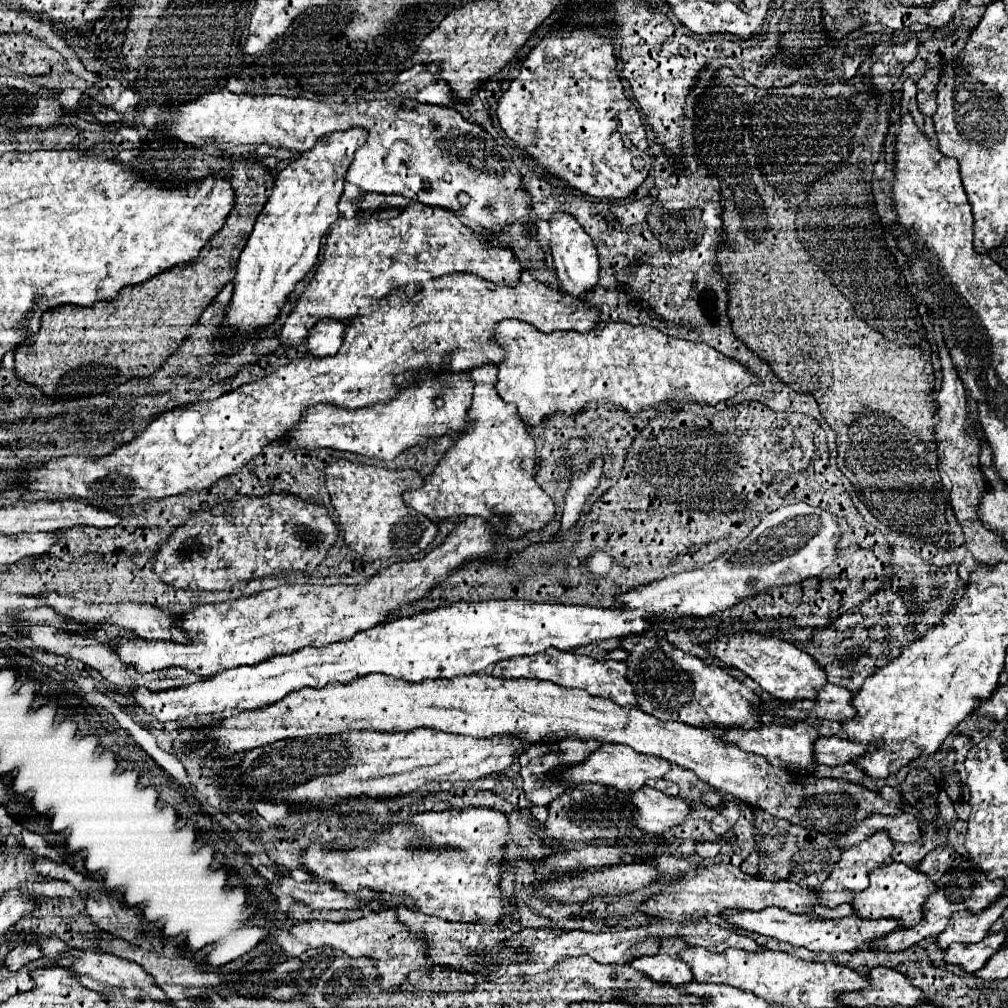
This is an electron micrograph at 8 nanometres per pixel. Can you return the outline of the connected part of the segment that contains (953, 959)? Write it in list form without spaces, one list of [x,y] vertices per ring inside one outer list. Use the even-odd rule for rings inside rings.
[[[1004,931],[990,933],[980,943],[952,943],[946,949],[946,963],[962,965],[968,973],[976,973],[980,967],[986,965],[986,961],[1006,943]]]

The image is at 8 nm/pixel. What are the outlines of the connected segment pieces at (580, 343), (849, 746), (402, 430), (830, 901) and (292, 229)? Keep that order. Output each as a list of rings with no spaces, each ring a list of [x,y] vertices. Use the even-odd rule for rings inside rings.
[[[508,319],[496,325],[496,341],[506,349],[506,355],[502,359],[502,363],[498,365],[498,381],[496,381],[496,391],[498,395],[504,399],[504,403],[514,403],[518,409],[520,419],[524,421],[524,425],[534,427],[538,425],[542,419],[554,415],[554,413],[566,413],[566,415],[578,415],[582,411],[586,411],[586,407],[590,403],[612,403],[618,409],[624,409],[630,417],[640,415],[640,411],[644,411],[646,407],[656,407],[658,403],[666,403],[666,401],[694,401],[700,405],[716,405],[720,401],[726,401],[730,397],[734,397],[736,393],[744,391],[746,387],[750,387],[752,383],[756,383],[758,379],[754,379],[754,371],[746,371],[746,367],[742,367],[740,361],[730,359],[726,355],[722,355],[720,351],[716,351],[714,347],[706,345],[706,343],[696,343],[696,341],[684,341],[684,339],[676,339],[670,335],[664,335],[662,331],[650,327],[650,325],[630,325],[630,323],[604,323],[598,325],[596,329],[588,331],[588,333],[576,333],[576,331],[554,331],[554,333],[542,333],[536,327],[524,323],[524,321],[516,321],[516,319]]]
[[[820,737],[814,743],[814,757],[822,765],[844,765],[846,761],[856,761],[864,753],[876,751],[876,745],[864,745],[858,741],[850,741],[844,737]]]
[[[422,373],[418,381],[410,381],[406,375],[398,375],[396,383],[402,389],[388,403],[378,403],[364,409],[340,409],[332,405],[308,409],[300,423],[286,435],[286,439],[290,439],[292,445],[298,443],[298,447],[306,449],[330,447],[390,461],[404,449],[424,443],[428,437],[440,437],[446,431],[460,433],[466,427],[466,411],[470,407],[472,395],[472,381],[466,373]],[[436,397],[444,401],[442,407],[434,405]]]
[[[876,831],[872,837],[864,839],[858,845],[852,845],[850,849],[846,849],[840,857],[840,861],[836,863],[834,871],[830,873],[830,877],[822,883],[820,891],[820,905],[826,907],[838,907],[840,903],[852,903],[854,895],[858,895],[858,891],[866,889],[866,877],[872,869],[890,863],[892,859],[892,851],[894,851],[894,841],[890,839],[890,835],[886,835],[886,831]]]
[[[360,127],[346,129],[340,133],[330,133],[322,139],[318,139],[318,143],[310,151],[302,153],[296,161],[288,163],[278,173],[274,191],[272,191],[268,203],[264,205],[262,213],[258,215],[254,231],[252,231],[244,251],[240,253],[240,259],[236,265],[238,273],[234,277],[234,295],[226,309],[226,327],[228,327],[228,329],[224,329],[226,335],[232,335],[232,331],[240,331],[240,333],[256,331],[260,327],[270,325],[274,321],[274,317],[280,313],[282,305],[286,303],[286,297],[294,291],[294,285],[298,281],[302,281],[306,277],[306,273],[316,265],[322,237],[326,235],[330,225],[340,217],[338,201],[344,191],[346,171],[354,159],[356,149],[362,147],[364,143],[366,143],[366,131]]]

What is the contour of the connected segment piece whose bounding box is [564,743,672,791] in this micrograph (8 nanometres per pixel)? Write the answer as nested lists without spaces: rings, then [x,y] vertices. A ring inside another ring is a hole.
[[[604,743],[582,765],[574,765],[574,767],[566,769],[564,777],[566,777],[570,787],[574,787],[578,783],[584,783],[584,781],[590,781],[590,783],[614,785],[622,791],[638,791],[638,787],[642,787],[648,779],[660,779],[670,769],[672,769],[672,765],[668,761],[660,759],[660,757],[636,753],[632,747],[626,747],[626,745],[608,745],[608,743]]]

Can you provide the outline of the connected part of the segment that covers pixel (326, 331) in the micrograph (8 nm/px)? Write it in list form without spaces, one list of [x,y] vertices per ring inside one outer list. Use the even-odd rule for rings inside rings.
[[[322,319],[310,331],[306,345],[308,345],[310,353],[316,355],[316,357],[334,355],[344,343],[344,331],[346,331],[346,325],[342,321]]]

